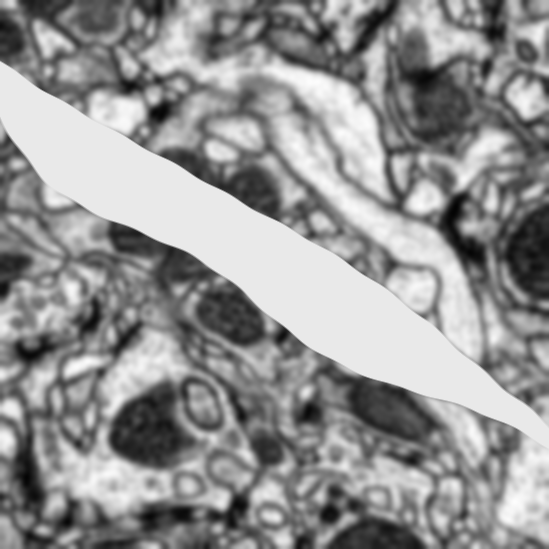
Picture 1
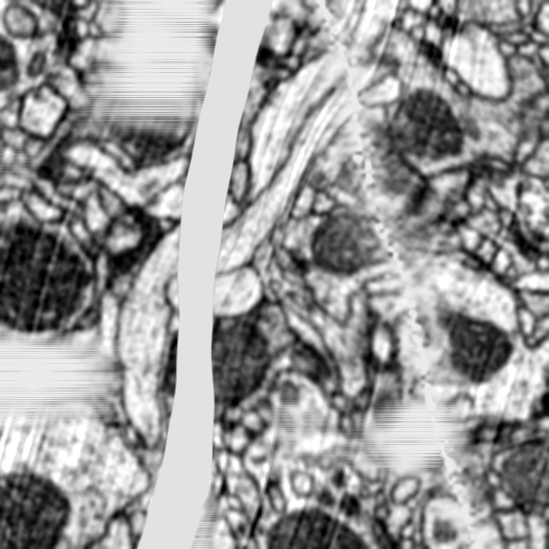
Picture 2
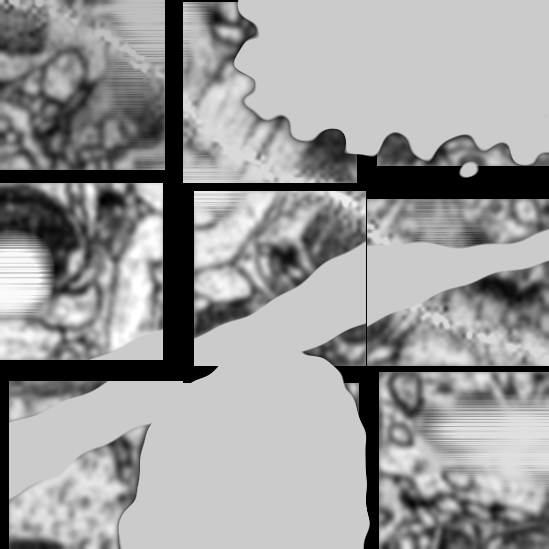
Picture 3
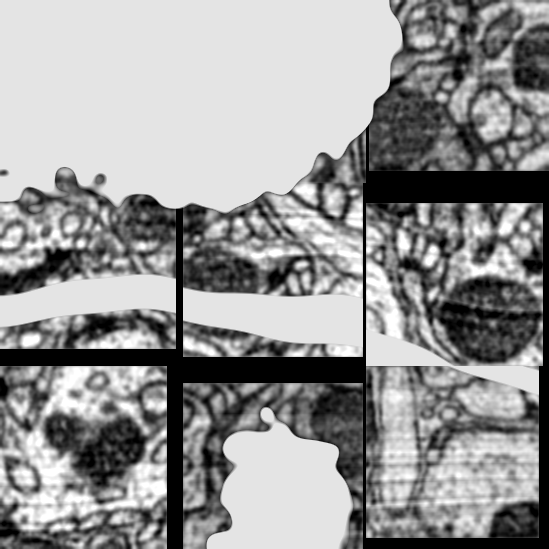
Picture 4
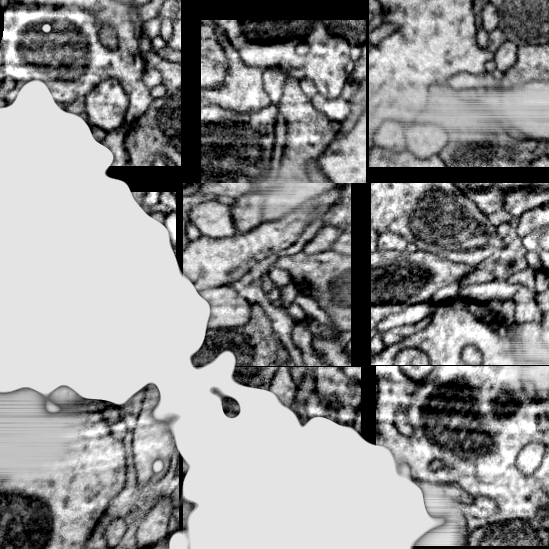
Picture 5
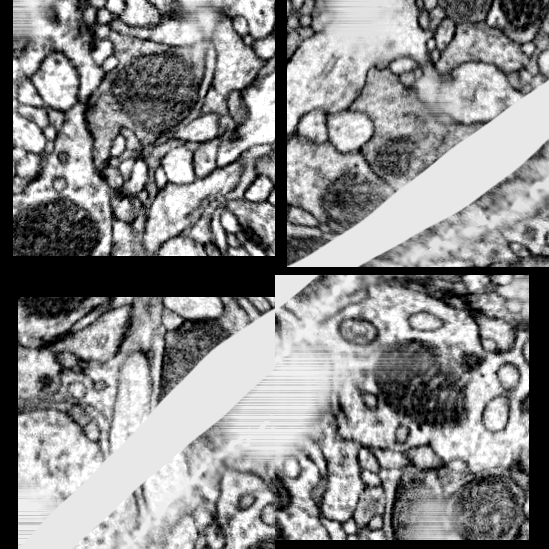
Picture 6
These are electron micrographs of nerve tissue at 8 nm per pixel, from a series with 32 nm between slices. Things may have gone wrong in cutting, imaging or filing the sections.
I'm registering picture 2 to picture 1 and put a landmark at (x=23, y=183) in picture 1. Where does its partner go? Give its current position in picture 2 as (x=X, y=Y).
(x=521, y=67)

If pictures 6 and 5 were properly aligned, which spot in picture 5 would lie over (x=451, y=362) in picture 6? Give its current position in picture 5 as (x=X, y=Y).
(x=491, y=404)

